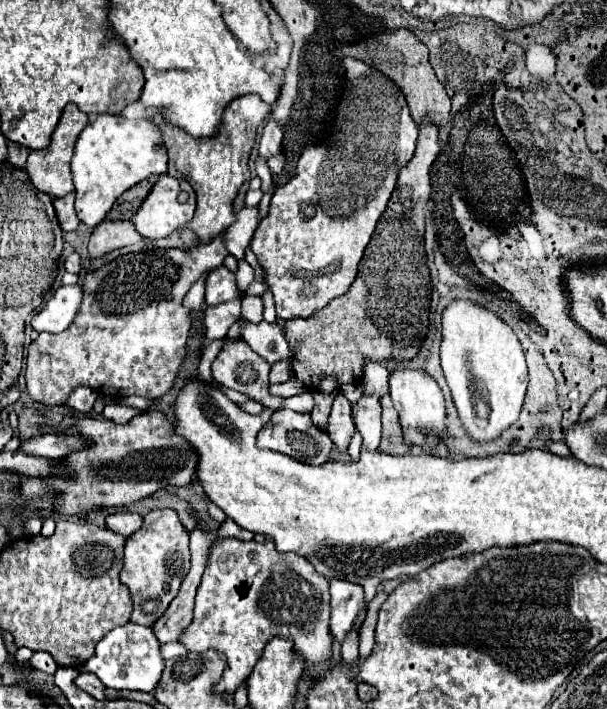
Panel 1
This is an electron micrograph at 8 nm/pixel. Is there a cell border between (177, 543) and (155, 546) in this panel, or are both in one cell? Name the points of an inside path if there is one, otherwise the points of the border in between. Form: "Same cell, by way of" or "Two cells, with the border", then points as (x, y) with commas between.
Same cell, by way of (162, 540)

